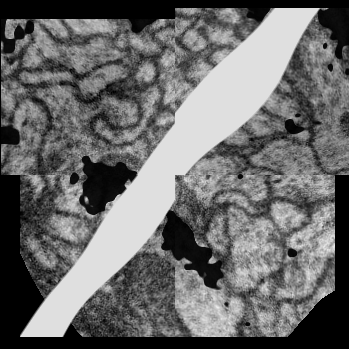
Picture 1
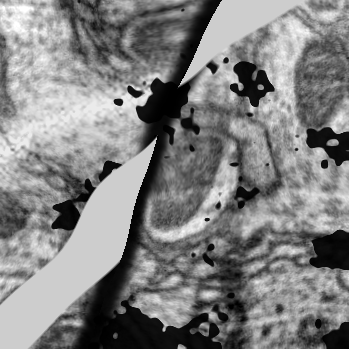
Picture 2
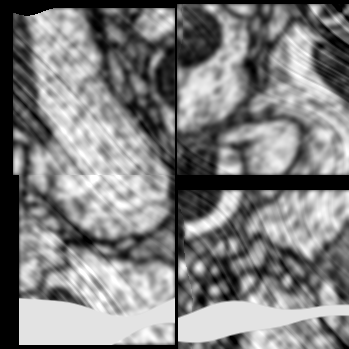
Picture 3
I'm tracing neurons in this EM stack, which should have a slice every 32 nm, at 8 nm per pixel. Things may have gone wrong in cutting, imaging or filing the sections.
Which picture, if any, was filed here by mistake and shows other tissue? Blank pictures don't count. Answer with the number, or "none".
1

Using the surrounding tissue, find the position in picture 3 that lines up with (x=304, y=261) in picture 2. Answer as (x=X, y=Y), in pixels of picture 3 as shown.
(x=286, y=285)

